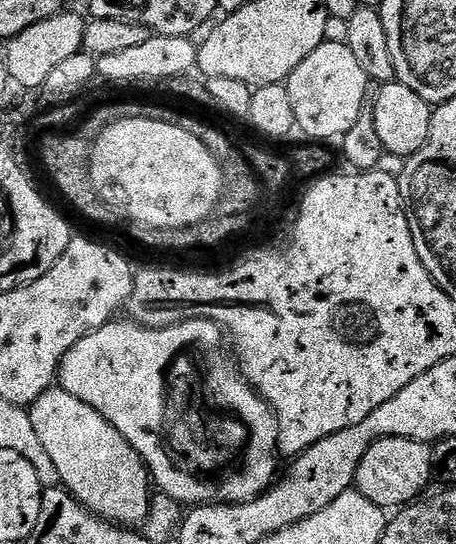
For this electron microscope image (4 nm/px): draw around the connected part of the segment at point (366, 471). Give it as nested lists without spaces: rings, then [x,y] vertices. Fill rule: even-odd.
[[[393,437],[377,441],[361,457],[361,465],[357,465],[354,490],[359,491],[373,505],[384,509],[402,509],[418,500],[424,494],[427,482],[432,482],[431,447],[421,441]]]

